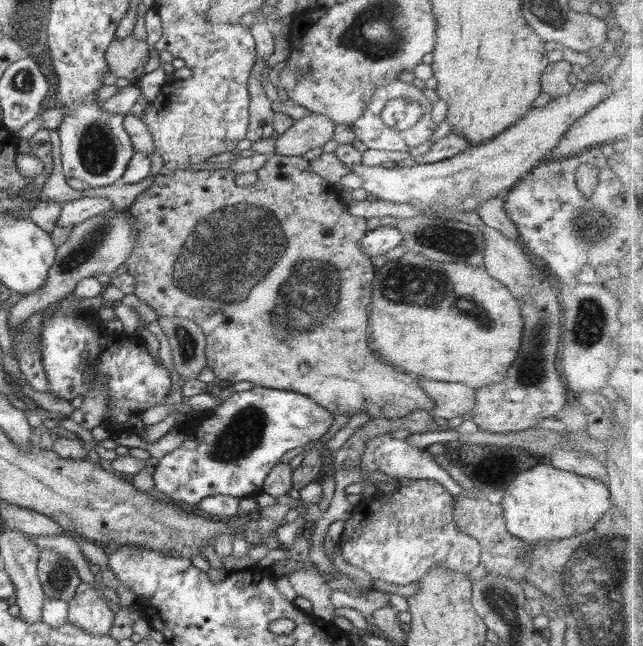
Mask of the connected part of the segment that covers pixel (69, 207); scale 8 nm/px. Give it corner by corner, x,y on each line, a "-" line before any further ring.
81,197
73,201
66,201
62,203
57,225
64,228
74,227
90,217
106,213
112,207
112,201
107,197

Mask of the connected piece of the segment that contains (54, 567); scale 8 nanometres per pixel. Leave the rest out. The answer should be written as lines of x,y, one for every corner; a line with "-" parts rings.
42,550
37,564
38,578
44,594
52,600
70,602
81,583
74,565
53,550

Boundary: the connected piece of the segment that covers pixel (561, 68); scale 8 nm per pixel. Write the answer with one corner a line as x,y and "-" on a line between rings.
564,59
550,63
540,77
541,89
552,98
570,94
573,91
572,77
575,71
574,66

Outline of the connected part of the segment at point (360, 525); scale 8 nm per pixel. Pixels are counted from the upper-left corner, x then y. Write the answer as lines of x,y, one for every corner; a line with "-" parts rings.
412,480
410,486
398,486
387,498
364,497
361,503
354,506
350,518
344,521
345,526
338,542
344,560
369,572
373,589
383,589
388,593
394,592
397,586
419,582
437,564
443,564
448,571
469,574
483,562
484,547
472,535
461,531
455,523
455,499
444,485
428,480

